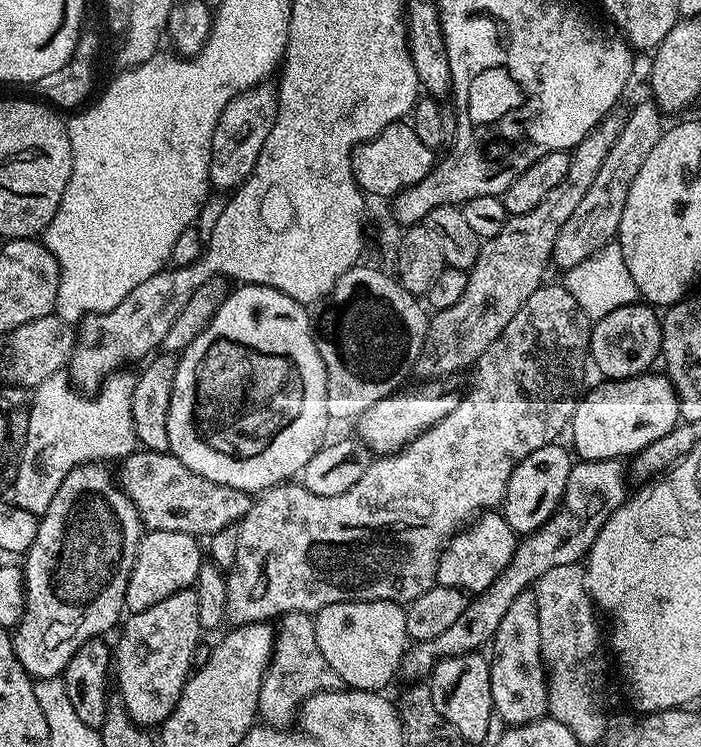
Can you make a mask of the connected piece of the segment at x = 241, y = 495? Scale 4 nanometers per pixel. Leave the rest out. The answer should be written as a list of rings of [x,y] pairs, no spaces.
[[[136,450],[131,456],[120,460],[118,467],[120,489],[128,495],[130,502],[134,502],[140,515],[140,523],[148,530],[178,530],[182,534],[207,538],[218,530],[239,525],[240,519],[250,511],[254,503],[249,493],[234,490],[230,486],[222,486],[218,482],[210,482],[210,478],[194,474],[194,470],[190,470],[177,456],[168,452]]]

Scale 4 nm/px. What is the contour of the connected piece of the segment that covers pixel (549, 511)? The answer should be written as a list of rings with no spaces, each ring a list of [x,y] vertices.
[[[553,442],[542,446],[512,467],[510,482],[504,495],[502,515],[517,534],[537,532],[560,507],[560,499],[564,496],[566,482],[570,478],[574,463],[573,453],[562,445],[563,443]]]

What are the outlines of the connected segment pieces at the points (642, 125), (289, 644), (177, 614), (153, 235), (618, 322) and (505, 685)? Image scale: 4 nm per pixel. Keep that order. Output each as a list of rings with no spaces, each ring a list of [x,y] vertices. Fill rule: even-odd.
[[[646,100],[635,106],[631,114],[627,115],[619,138],[611,147],[610,154],[602,167],[595,175],[594,183],[587,190],[573,214],[562,226],[556,235],[552,260],[560,267],[567,270],[578,266],[586,258],[590,258],[599,248],[605,248],[619,233],[622,212],[625,210],[626,197],[630,190],[630,183],[646,162],[646,157],[654,146],[658,144],[664,133],[662,126],[662,113],[655,101]]]
[[[286,612],[279,617],[272,641],[272,660],[260,687],[259,719],[269,728],[291,729],[306,698],[319,692],[339,692],[344,687],[345,682],[330,668],[318,648],[313,617],[306,612]]]
[[[183,588],[158,602],[158,606],[150,606],[150,610],[131,613],[119,632],[120,641],[114,644],[114,682],[120,686],[120,700],[135,724],[163,725],[193,671],[191,655],[202,640],[195,591]]]
[[[248,8],[248,16],[224,16],[224,24],[218,23],[218,26],[212,26],[207,42],[194,58],[187,61],[188,65],[185,68],[152,68],[153,66],[148,64],[140,64],[136,68],[121,71],[119,73],[121,76],[114,77],[109,82],[108,89],[100,97],[97,95],[83,110],[69,115],[72,116],[70,118],[67,117],[68,137],[72,151],[72,173],[70,182],[62,194],[62,202],[54,218],[42,233],[44,247],[50,250],[50,254],[54,256],[60,267],[60,289],[56,295],[56,302],[59,315],[63,319],[76,322],[85,316],[114,310],[118,302],[122,302],[122,298],[126,298],[126,294],[134,290],[134,286],[142,286],[146,278],[165,271],[166,265],[172,258],[174,242],[178,242],[178,236],[184,230],[193,227],[199,221],[200,210],[204,207],[206,197],[209,195],[207,194],[210,192],[208,167],[212,157],[212,135],[220,125],[221,114],[226,110],[228,103],[237,96],[263,85],[267,81],[264,79],[271,72],[273,75],[273,69],[277,67],[272,61],[272,46],[264,42],[264,24],[272,24],[272,20],[264,20],[262,8]]]
[[[647,303],[627,304],[601,320],[595,321],[590,332],[590,360],[600,367],[601,377],[609,380],[625,380],[631,376],[647,373],[652,363],[657,363],[660,351],[659,315],[655,316]]]
[[[535,591],[522,592],[510,602],[510,610],[502,617],[496,635],[490,641],[490,678],[486,681],[490,704],[508,726],[529,724],[548,711],[548,681],[544,655],[540,653],[542,638],[538,631],[538,602]]]

